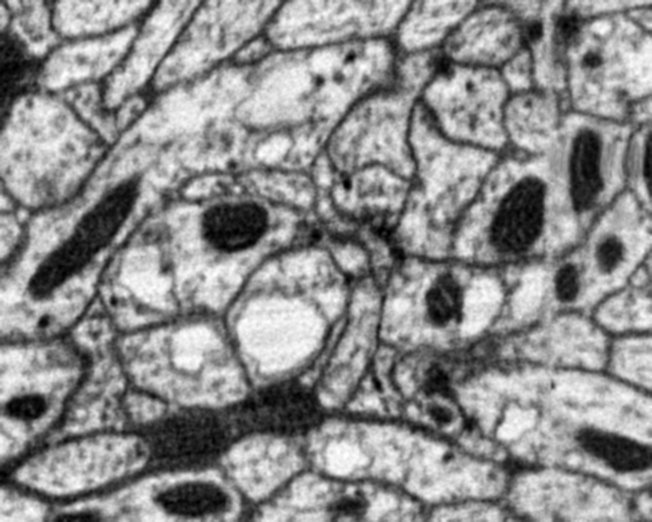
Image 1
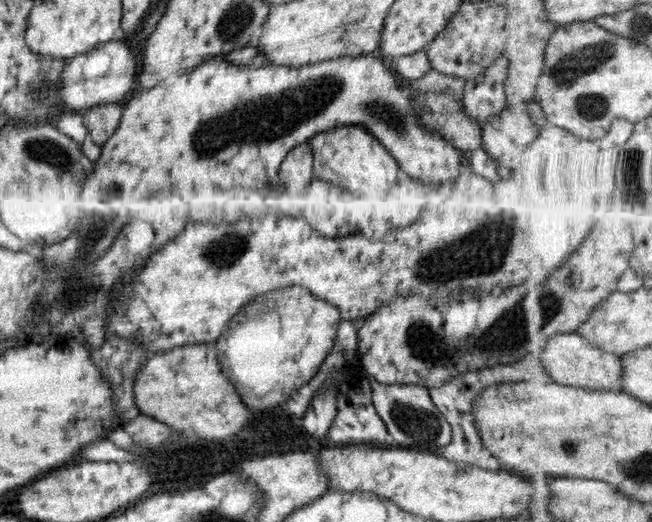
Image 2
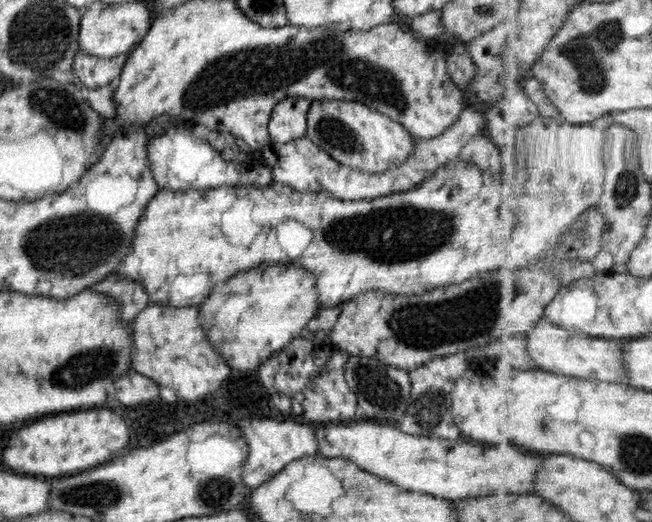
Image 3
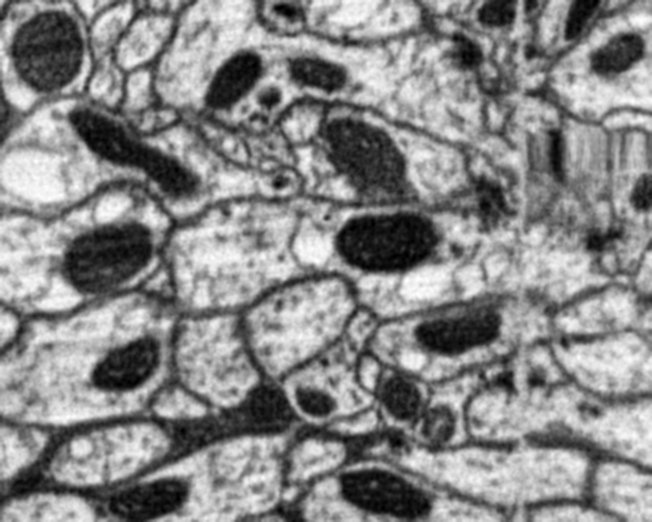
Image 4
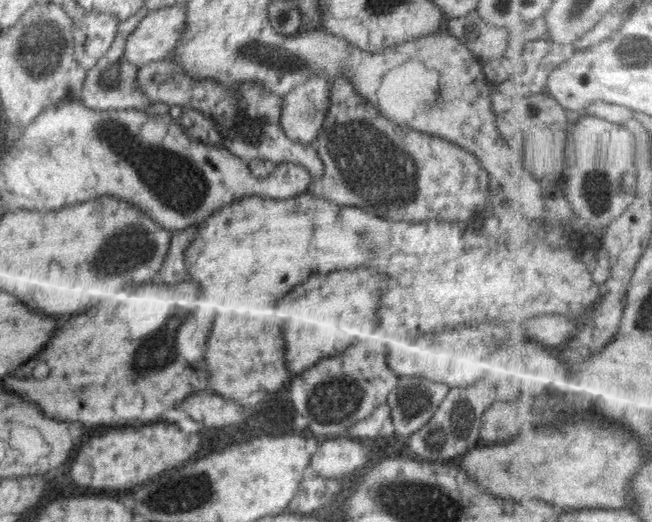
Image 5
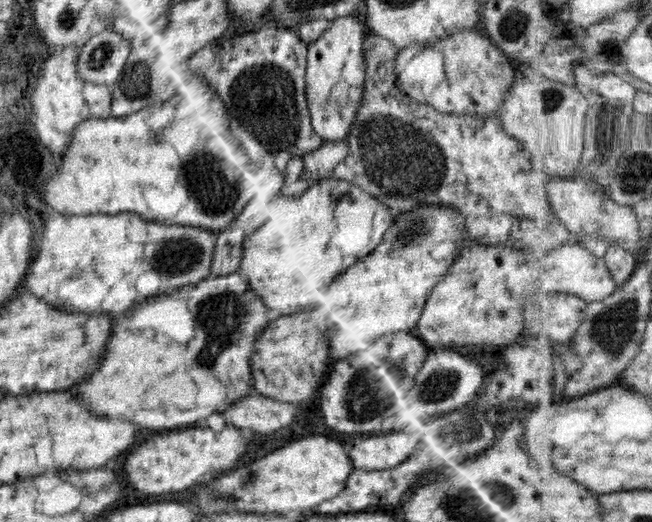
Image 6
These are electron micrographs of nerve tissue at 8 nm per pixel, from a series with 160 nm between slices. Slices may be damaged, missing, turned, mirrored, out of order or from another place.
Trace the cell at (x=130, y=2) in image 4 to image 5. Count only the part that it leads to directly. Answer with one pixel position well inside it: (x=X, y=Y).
(x=92, y=34)

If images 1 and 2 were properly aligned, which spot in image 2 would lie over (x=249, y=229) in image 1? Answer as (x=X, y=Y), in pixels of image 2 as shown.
(x=231, y=251)

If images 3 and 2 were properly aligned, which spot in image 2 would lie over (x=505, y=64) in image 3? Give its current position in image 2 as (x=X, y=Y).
(x=510, y=88)

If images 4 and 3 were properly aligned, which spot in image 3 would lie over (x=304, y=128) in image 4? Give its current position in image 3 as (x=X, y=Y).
(x=293, y=119)

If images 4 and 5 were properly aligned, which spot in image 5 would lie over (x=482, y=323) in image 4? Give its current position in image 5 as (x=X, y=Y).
(x=477, y=322)

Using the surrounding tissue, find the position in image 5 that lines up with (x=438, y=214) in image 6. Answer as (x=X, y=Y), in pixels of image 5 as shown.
(x=415, y=227)

